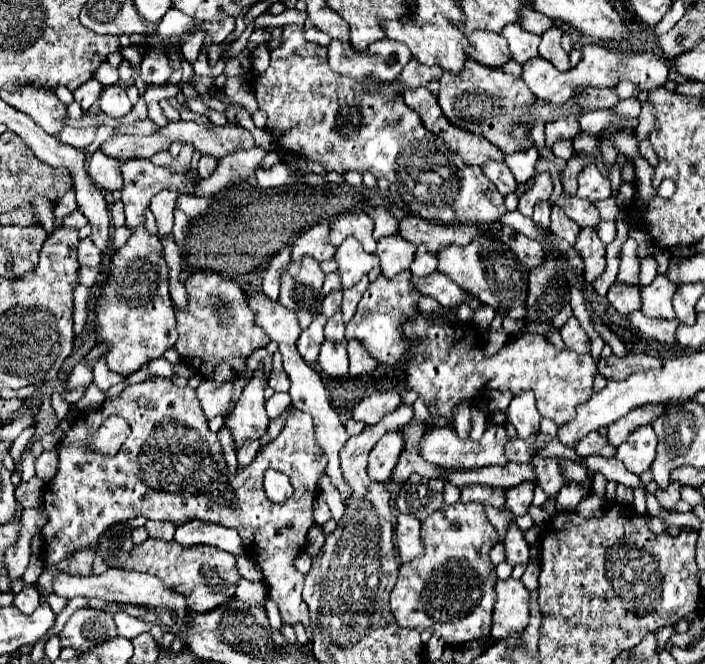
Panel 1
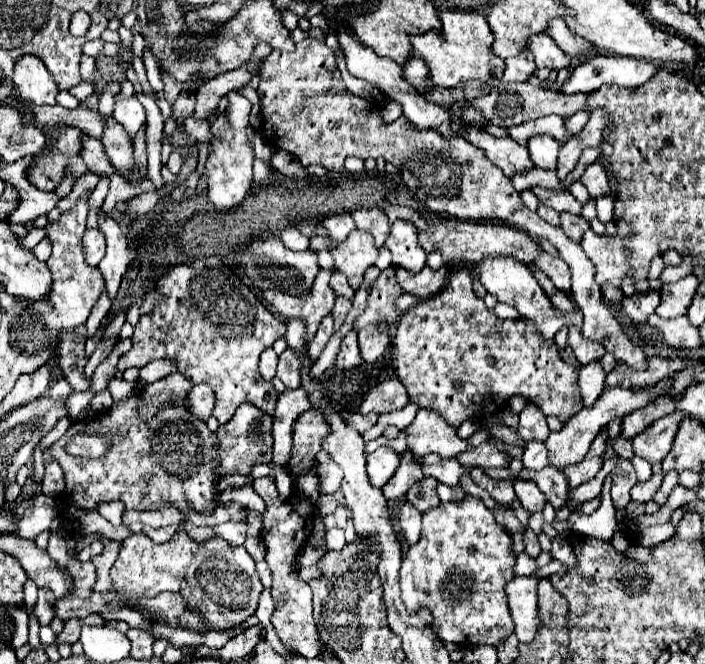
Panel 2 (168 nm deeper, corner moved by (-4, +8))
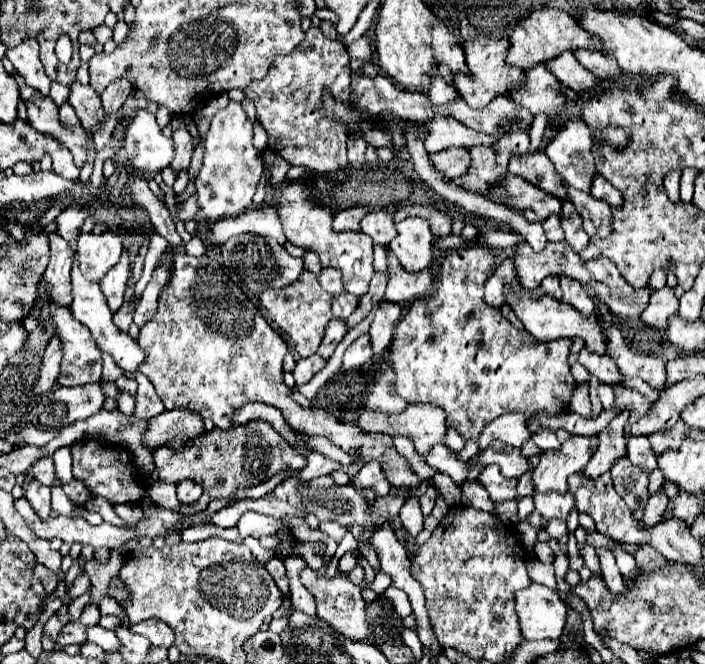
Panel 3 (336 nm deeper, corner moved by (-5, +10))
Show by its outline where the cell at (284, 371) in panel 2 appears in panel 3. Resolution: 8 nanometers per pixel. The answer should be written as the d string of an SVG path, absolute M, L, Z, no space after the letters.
M312 354L308 358L300 358L296 362L296 368L294 368L294 378L296 378L296 386L302 386L302 384L308 384L322 368L326 366L326 360L318 354Z

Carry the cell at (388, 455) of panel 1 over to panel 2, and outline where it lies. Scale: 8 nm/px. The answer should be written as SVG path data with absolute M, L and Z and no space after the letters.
M381 446L375 452L367 454L367 474L375 488L387 484L389 478L395 474L397 466L399 466L399 454L389 446Z

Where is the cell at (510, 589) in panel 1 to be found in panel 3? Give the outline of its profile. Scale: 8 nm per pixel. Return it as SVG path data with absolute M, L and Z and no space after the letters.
M530 584L528 588L516 592L516 614L520 618L520 630L526 640L558 640L566 624L566 604L560 600L558 592L542 586Z

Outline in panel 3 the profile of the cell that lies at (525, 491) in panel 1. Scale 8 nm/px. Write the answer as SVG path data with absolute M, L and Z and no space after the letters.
M552 492L552 494L534 494L534 504L536 504L536 510L544 518L566 520L570 516L570 512L576 510L574 496L570 492L566 492L564 496L560 496L556 492Z

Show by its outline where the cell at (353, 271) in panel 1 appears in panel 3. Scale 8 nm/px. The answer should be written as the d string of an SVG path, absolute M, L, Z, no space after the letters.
M294 180L278 198L278 216L282 220L284 234L288 242L312 250L318 254L324 268L336 268L342 272L344 290L354 296L364 296L368 292L370 278L374 274L372 266L372 240L364 232L334 232L332 230L332 214L326 208L320 208L308 184L304 180Z

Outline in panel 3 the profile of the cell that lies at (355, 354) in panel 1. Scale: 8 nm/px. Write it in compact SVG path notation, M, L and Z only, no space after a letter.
M386 300L374 312L374 320L372 320L372 326L370 326L370 338L372 338L374 354L380 354L390 344L394 326L400 318L400 312L402 312L402 304L390 304Z

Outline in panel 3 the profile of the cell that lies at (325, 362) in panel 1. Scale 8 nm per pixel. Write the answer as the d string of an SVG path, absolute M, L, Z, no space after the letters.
M362 334L358 340L354 340L348 350L344 352L344 368L346 370L356 370L362 364L366 364L372 358L372 346L370 346L370 336Z

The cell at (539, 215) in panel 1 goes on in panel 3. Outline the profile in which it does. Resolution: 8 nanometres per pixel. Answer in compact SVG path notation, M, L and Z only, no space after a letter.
M550 216L548 220L542 222L542 226L544 226L544 232L546 232L550 242L562 242L564 240L564 232L560 228L560 218L558 216Z

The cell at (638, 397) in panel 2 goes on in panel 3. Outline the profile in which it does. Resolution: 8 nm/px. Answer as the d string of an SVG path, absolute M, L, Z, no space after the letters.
M572 436L566 444L562 444L556 452L540 454L540 464L532 470L532 482L536 492L568 492L568 476L582 472L582 468L590 462L590 440L588 436Z

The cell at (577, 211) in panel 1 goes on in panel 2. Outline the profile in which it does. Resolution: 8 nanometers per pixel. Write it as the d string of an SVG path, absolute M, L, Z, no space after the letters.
M531 188L535 196L545 204L555 208L557 212L571 212L571 214L581 214L583 204L565 188L565 190L545 190L545 188Z

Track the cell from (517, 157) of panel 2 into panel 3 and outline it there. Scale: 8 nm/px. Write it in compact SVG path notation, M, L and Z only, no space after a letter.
M544 152L512 156L508 172L522 176L536 188L544 190L546 194L550 194L562 202L566 200L566 184Z

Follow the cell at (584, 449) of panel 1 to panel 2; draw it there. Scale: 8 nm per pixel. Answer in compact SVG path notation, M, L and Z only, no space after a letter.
M617 436L617 438L609 440L609 444L613 446L615 454L619 454L621 458L627 458L627 460L629 460L629 458L633 456L633 448L631 448L631 440L625 440L625 438Z

